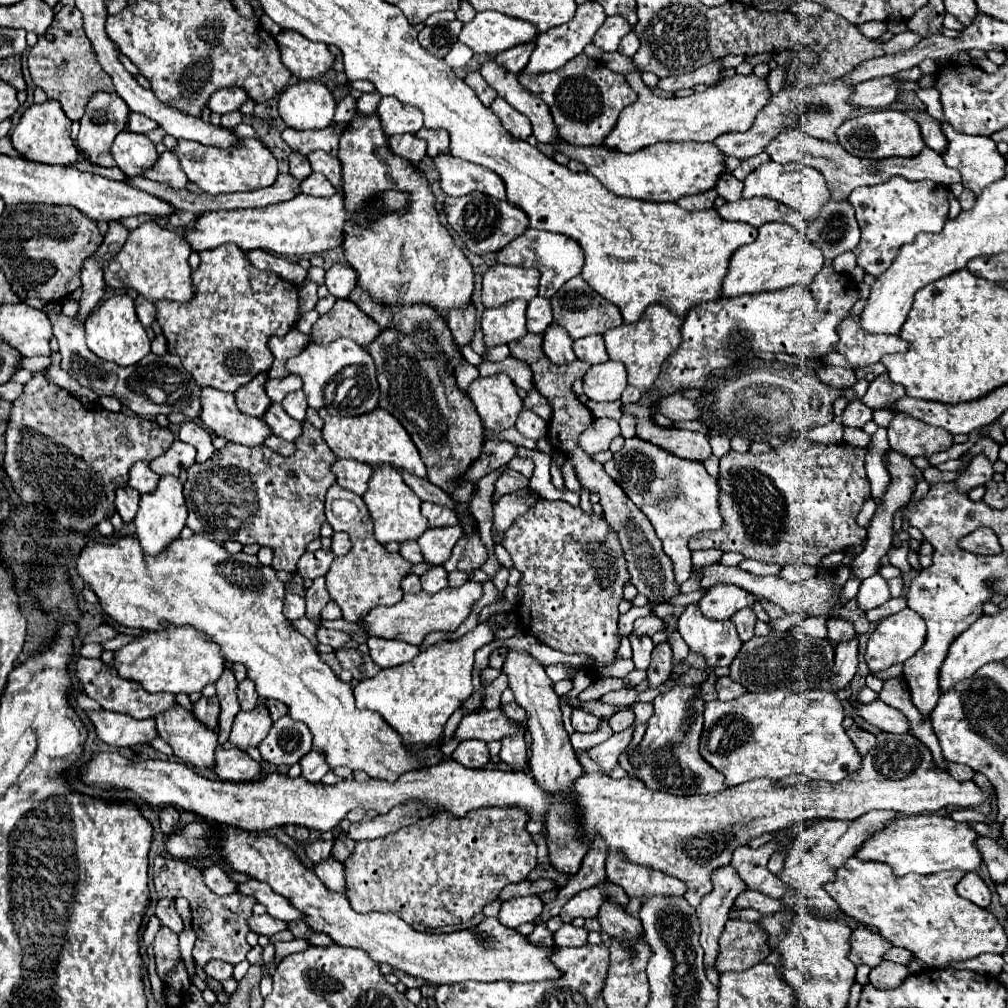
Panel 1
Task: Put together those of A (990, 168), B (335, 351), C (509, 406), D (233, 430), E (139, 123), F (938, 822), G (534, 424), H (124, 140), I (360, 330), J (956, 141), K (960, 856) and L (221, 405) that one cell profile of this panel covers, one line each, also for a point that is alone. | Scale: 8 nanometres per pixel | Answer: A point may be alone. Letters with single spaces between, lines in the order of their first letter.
A J
B
C
D L
E
F K
G
H
I

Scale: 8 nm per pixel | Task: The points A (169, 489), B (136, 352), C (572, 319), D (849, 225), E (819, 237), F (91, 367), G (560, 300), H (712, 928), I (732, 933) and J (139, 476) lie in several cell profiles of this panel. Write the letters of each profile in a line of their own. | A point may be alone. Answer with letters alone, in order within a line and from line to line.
A
B
C G
D E
F
H
I
J

